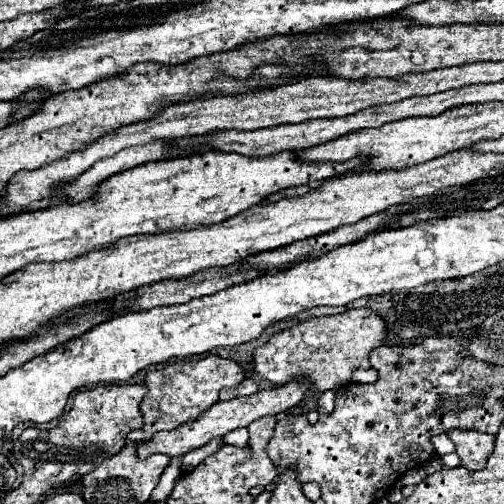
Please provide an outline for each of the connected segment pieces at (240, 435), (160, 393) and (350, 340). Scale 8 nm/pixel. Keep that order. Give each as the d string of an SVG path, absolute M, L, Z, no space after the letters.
M237 429L237 431L233 431L233 433L227 433L223 439L225 439L227 445L245 447L245 445L249 443L249 433L247 433L247 429Z
M207 355L195 363L179 361L163 369L153 369L145 377L147 397L141 401L139 409L145 419L141 431L129 433L127 441L149 441L157 431L169 431L177 425L195 421L209 405L215 405L219 391L223 387L237 387L245 379L245 371L231 359L221 359L217 355Z
M347 309L339 315L313 317L301 321L291 329L275 333L263 347L255 349L255 373L273 385L285 385L297 381L297 377L309 377L311 387L319 393L337 389L351 381L351 375L359 367L369 365L369 353L383 345L387 337L385 321L371 309Z

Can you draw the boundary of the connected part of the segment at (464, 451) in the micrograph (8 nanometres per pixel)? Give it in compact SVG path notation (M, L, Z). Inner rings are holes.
M453 429L447 435L455 443L455 451L461 457L465 469L469 471L485 469L487 457L491 455L495 443L493 435L485 435L479 431L461 431L461 429Z

